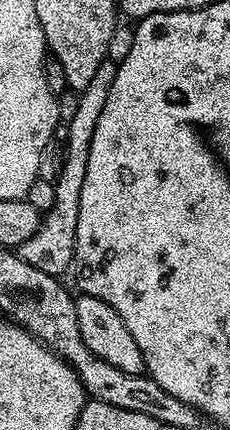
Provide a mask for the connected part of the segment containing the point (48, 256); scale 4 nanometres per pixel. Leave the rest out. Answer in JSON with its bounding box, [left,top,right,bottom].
[17,58,118,276]

